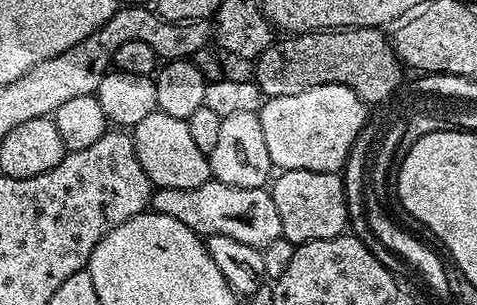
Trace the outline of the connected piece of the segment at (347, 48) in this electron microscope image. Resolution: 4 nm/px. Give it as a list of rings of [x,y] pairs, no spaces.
[[[376,27],[354,29],[321,29],[315,33],[285,36],[285,41],[273,40],[272,45],[254,62],[256,86],[265,98],[278,95],[298,95],[310,87],[338,83],[350,87],[369,106],[384,101],[401,88],[402,62],[396,56],[392,42]]]

